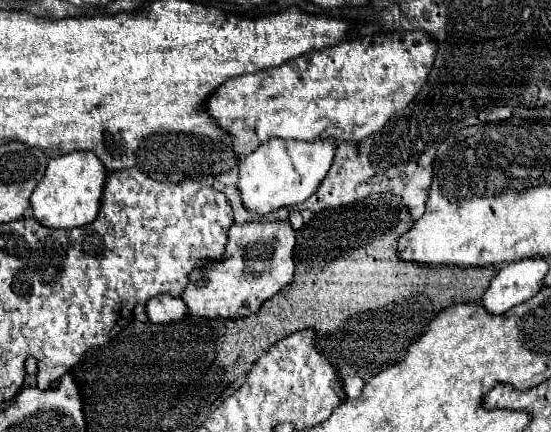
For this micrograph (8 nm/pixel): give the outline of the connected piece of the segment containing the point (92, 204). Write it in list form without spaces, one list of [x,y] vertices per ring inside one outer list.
[[[76,151],[70,155],[50,159],[42,183],[38,183],[30,197],[32,215],[40,219],[42,225],[54,229],[74,229],[92,223],[100,213],[106,177],[106,167],[90,151]]]

